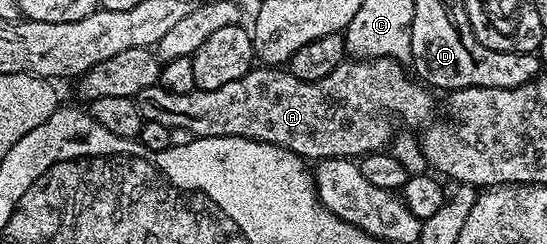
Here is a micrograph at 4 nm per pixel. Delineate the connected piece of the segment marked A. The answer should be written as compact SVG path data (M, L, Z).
M366 58L340 62L323 80L299 80L285 68L254 68L247 76L223 84L214 90L193 89L186 94L168 91L161 85L143 88L136 96L137 107L146 122L163 124L174 132L186 130L186 135L201 140L216 140L235 136L256 142L266 142L287 148L306 160L322 158L360 159L366 154L384 151L395 137L393 121L398 118L409 126L424 127L434 117L430 87L422 84L402 63L394 58Z

